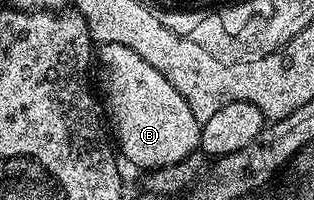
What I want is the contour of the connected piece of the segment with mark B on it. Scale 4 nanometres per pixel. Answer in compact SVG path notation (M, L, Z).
M119 44L101 45L96 52L96 64L102 67L102 92L106 95L104 112L108 117L108 128L121 155L131 159L139 170L153 170L164 168L167 164L176 164L195 151L196 121L192 110L188 110L188 102L184 102L180 90L176 90L176 86L172 86L172 82L168 82L160 70L148 66L148 62L144 62L136 50L128 50L128 46Z

